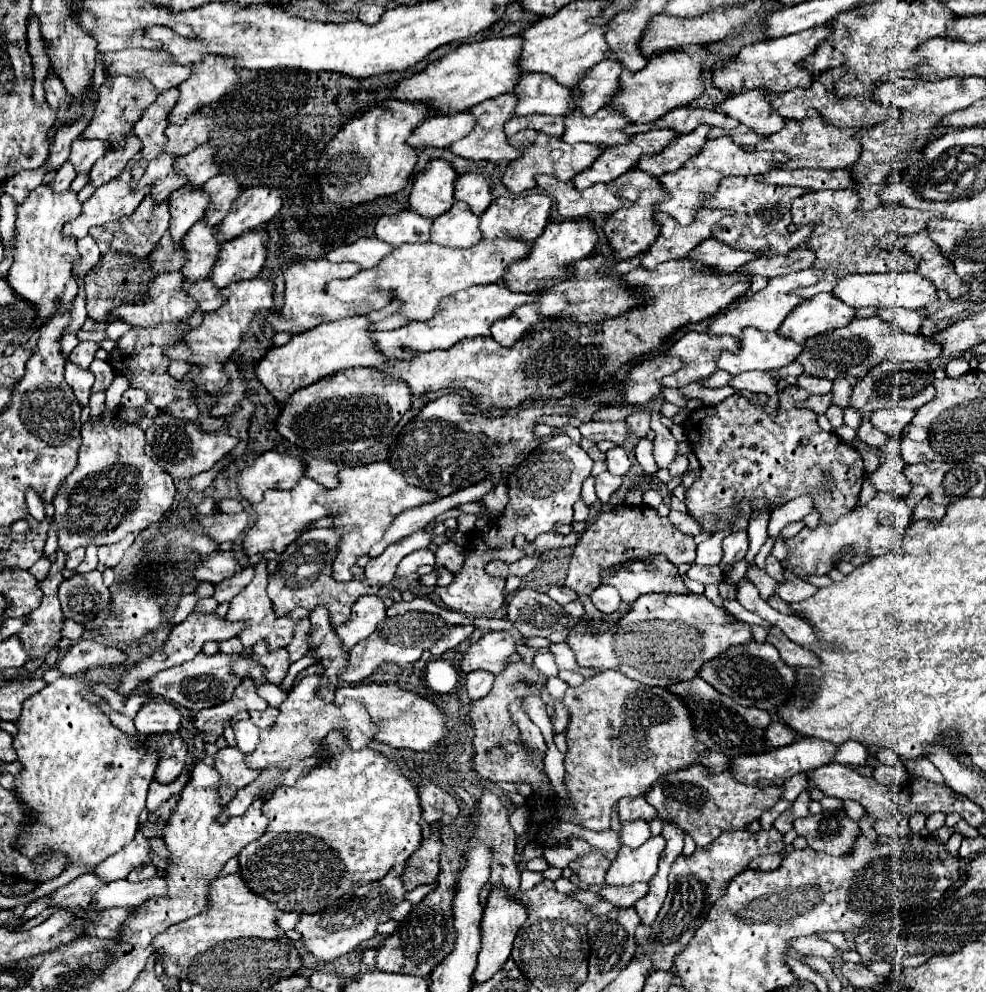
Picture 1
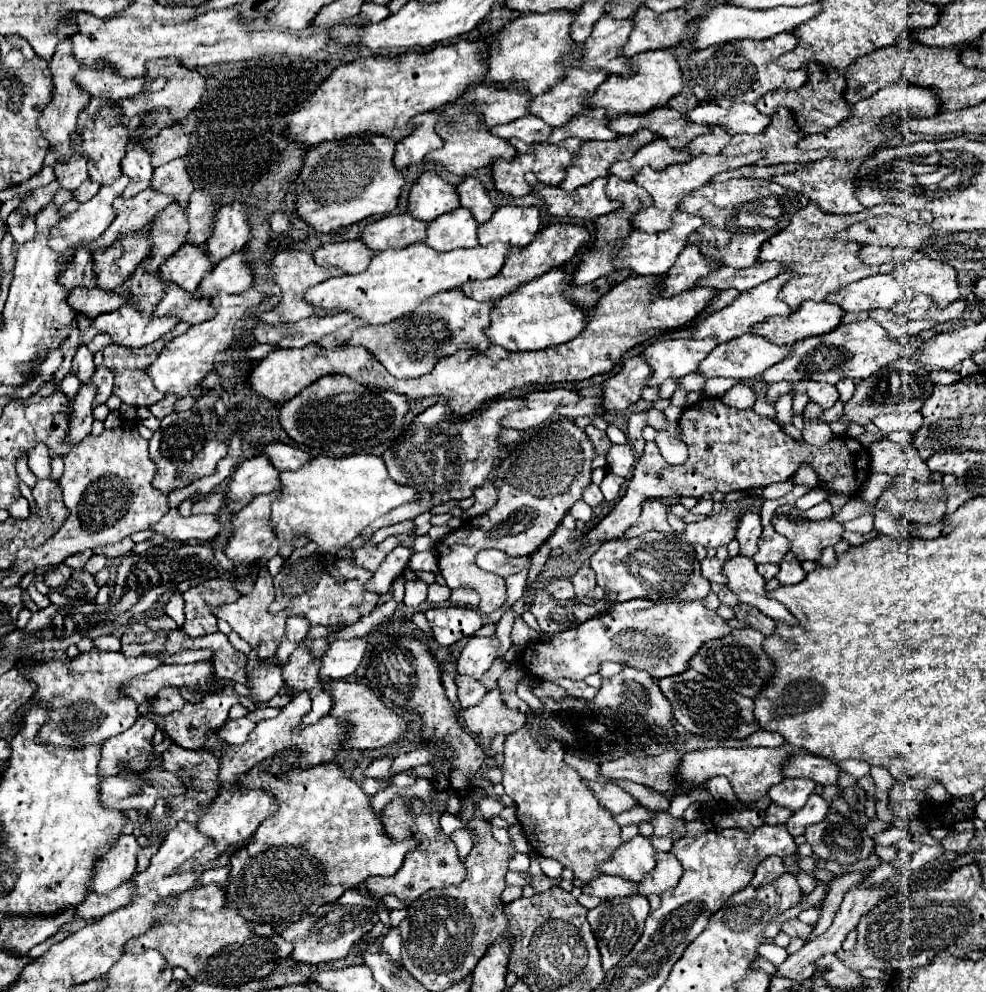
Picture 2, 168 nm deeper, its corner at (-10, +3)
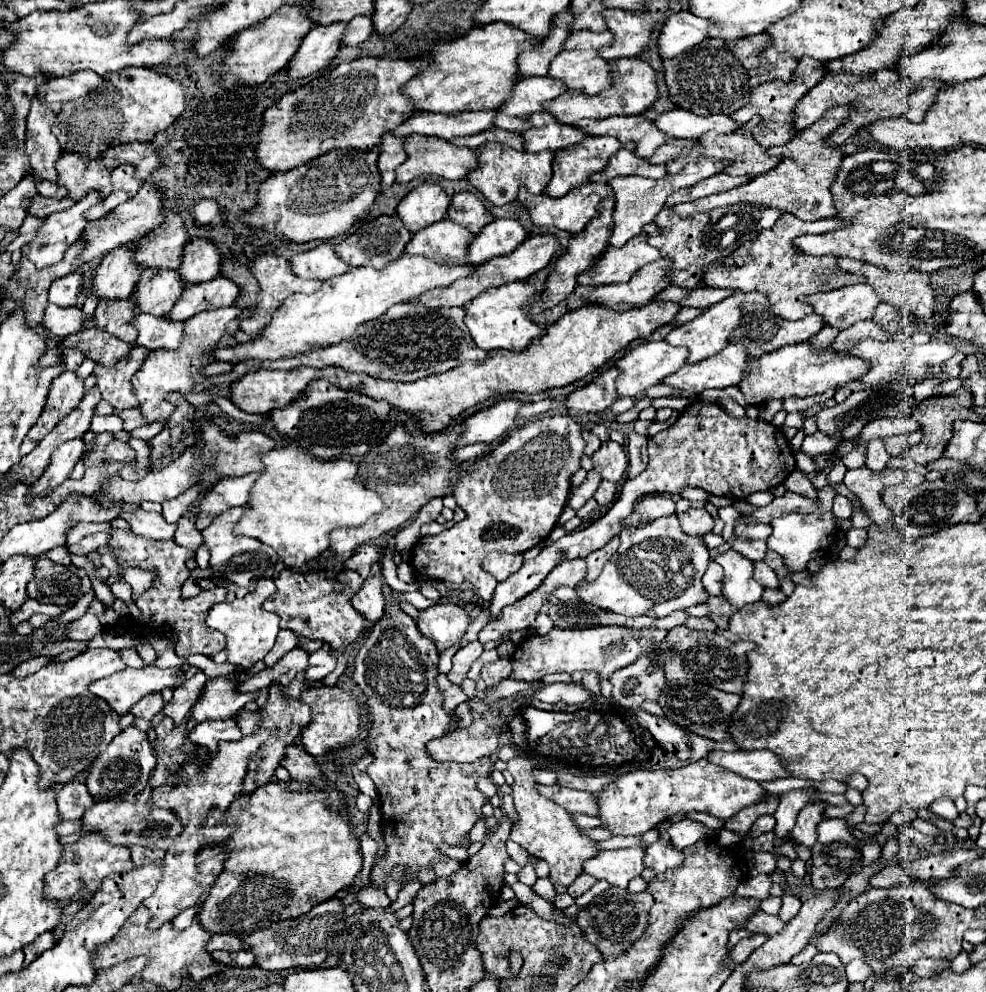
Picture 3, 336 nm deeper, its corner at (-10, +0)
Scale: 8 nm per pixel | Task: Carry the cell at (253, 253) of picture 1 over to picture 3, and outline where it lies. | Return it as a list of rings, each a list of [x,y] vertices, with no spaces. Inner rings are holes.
[[[215,277],[207,283],[189,285],[183,289],[179,301],[175,307],[167,313],[169,321],[187,321],[189,317],[201,313],[201,311],[213,311],[221,307],[229,307],[235,301],[235,295],[239,289],[235,283],[227,283],[223,277]]]

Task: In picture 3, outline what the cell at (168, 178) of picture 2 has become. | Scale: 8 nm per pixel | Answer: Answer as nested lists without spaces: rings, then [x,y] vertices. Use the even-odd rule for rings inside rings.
[[[143,185],[139,189],[139,193],[121,203],[119,207],[115,207],[113,211],[109,211],[105,217],[101,219],[95,219],[95,221],[89,221],[87,227],[83,229],[79,241],[83,241],[83,249],[81,249],[81,255],[79,255],[79,263],[91,263],[99,257],[103,257],[107,251],[115,249],[115,247],[121,247],[129,241],[135,241],[137,237],[143,237],[147,231],[155,229],[161,221],[163,221],[163,201],[161,201],[161,191],[157,191],[155,187],[149,187],[149,185]]]

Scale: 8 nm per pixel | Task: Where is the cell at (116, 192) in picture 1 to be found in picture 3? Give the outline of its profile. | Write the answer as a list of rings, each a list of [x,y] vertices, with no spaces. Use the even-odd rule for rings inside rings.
[[[91,191],[73,207],[45,217],[43,225],[37,229],[37,235],[29,241],[27,259],[37,269],[59,263],[63,253],[79,239],[83,225],[87,225],[87,221],[83,221],[83,213],[95,203],[99,203],[99,195],[97,191]]]

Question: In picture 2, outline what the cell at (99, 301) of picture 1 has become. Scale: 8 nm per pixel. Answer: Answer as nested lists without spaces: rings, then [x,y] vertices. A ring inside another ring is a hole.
[[[77,286],[71,290],[71,296],[67,298],[67,302],[71,304],[71,308],[75,308],[79,314],[85,314],[91,320],[95,320],[99,314],[117,310],[123,304],[127,304],[123,294],[115,294],[113,290],[99,288],[99,286],[93,286],[93,288]]]

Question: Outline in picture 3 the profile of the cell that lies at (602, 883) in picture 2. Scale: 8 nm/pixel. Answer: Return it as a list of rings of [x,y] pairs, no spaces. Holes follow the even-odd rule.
[[[581,873],[569,887],[567,887],[567,893],[573,895],[573,897],[579,897],[583,895],[587,889],[591,889],[591,885],[595,883],[595,877],[587,875],[587,873]]]

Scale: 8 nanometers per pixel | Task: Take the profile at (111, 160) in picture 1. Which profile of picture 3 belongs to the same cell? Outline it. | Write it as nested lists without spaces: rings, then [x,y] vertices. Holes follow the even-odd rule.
[[[33,195],[29,199],[29,207],[27,207],[27,215],[33,215],[33,217],[47,217],[59,209],[67,209],[71,207],[75,201],[63,197],[59,201],[55,199],[49,199],[49,197],[41,197],[41,195]]]

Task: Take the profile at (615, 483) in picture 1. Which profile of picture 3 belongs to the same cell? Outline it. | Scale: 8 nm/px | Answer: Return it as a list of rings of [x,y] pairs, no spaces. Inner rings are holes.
[[[601,481],[599,489],[595,491],[595,501],[599,505],[609,505],[615,501],[615,483],[609,483],[609,481]]]

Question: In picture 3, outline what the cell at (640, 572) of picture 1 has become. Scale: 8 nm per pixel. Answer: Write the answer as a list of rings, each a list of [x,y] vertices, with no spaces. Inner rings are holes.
[[[675,515],[659,517],[641,529],[623,529],[619,537],[621,545],[605,563],[601,575],[595,581],[581,581],[575,587],[579,599],[621,615],[645,615],[651,609],[657,617],[699,605],[707,599],[701,577],[709,565],[709,549],[701,537],[683,533]]]

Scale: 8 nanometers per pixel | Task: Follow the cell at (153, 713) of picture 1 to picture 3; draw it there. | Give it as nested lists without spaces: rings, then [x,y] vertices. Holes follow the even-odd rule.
[[[127,727],[109,743],[105,753],[101,753],[93,761],[93,765],[87,769],[89,771],[89,775],[85,779],[87,791],[95,799],[95,803],[99,803],[99,801],[129,801],[129,803],[135,803],[135,795],[141,793],[147,787],[147,779],[149,779],[149,773],[155,767],[155,761],[157,759],[151,753],[147,733],[143,733],[135,727]],[[135,743],[141,743],[141,751],[133,751]]]

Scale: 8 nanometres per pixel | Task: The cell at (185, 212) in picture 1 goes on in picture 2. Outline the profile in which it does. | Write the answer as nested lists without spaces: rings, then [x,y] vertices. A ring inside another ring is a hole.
[[[171,202],[167,210],[163,210],[153,220],[151,240],[153,240],[153,262],[151,268],[159,268],[171,254],[175,254],[187,242],[187,214],[177,202]]]

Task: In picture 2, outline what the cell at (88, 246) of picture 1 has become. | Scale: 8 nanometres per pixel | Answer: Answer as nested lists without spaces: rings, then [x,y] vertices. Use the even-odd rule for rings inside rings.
[[[81,248],[75,254],[75,260],[71,260],[67,270],[63,272],[63,284],[67,284],[69,288],[83,286],[83,284],[95,284],[93,268],[95,268],[95,260],[93,260],[91,252]]]

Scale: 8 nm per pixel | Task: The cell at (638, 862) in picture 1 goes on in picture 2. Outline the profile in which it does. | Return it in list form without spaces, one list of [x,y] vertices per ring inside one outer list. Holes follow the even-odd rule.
[[[641,834],[619,846],[619,852],[599,868],[603,874],[621,876],[625,880],[643,880],[657,864],[657,850],[653,842]]]

